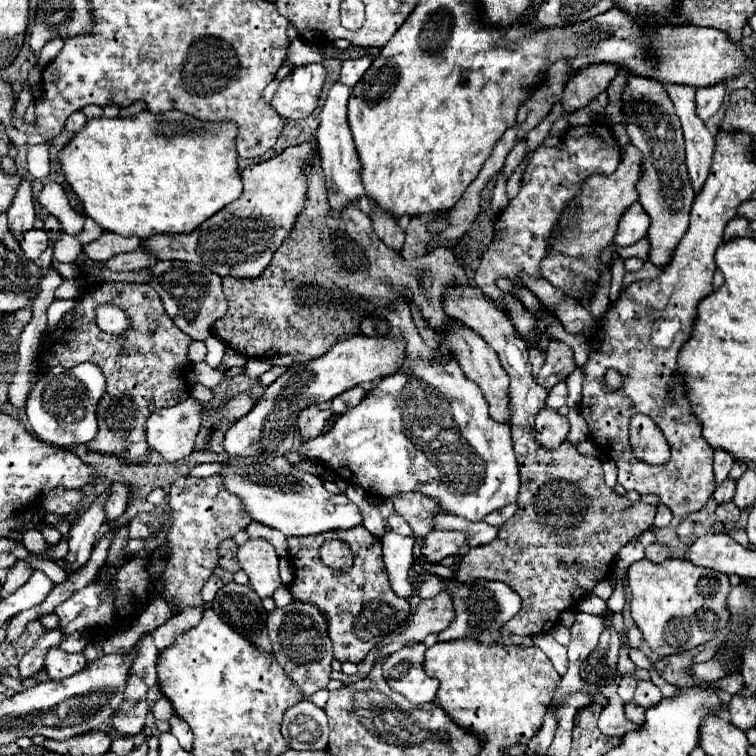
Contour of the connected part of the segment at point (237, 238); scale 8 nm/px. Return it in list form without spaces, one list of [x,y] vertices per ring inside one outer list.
[[[315,144],[289,146],[281,154],[245,166],[241,174],[243,192],[241,196],[207,218],[197,230],[189,234],[155,234],[141,242],[141,248],[153,254],[157,260],[183,260],[195,262],[213,270],[219,276],[245,276],[255,278],[271,262],[273,252],[283,244],[283,240],[293,230],[297,214],[305,208],[307,180],[303,176],[301,164],[311,158]]]

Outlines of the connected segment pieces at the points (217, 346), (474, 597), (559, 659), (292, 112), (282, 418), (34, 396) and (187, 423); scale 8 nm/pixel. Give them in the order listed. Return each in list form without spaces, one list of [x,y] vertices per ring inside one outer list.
[[[209,336],[209,338],[205,340],[205,344],[207,344],[207,358],[205,358],[205,362],[207,362],[211,368],[219,366],[221,360],[223,360],[223,350],[225,350],[223,340],[219,340],[219,338],[215,338],[215,336]]]
[[[441,578],[443,590],[451,594],[453,598],[453,608],[455,608],[455,618],[453,622],[437,634],[439,642],[449,642],[449,640],[459,640],[459,638],[473,638],[479,644],[499,644],[501,642],[501,628],[519,612],[521,608],[521,598],[517,592],[513,592],[507,584],[503,582],[493,582],[493,580],[473,580],[469,584],[459,582],[455,578]]]
[[[539,634],[539,636],[533,638],[533,642],[549,656],[549,660],[555,666],[555,670],[563,676],[567,672],[567,662],[569,662],[567,660],[567,648],[561,646],[561,644],[557,644],[549,634]]]
[[[305,64],[293,68],[291,74],[279,84],[277,94],[271,100],[271,108],[281,118],[307,118],[317,106],[325,74],[323,64]]]
[[[355,336],[335,342],[323,356],[313,358],[305,364],[293,364],[271,386],[267,386],[255,406],[243,418],[233,422],[225,432],[225,450],[229,452],[229,456],[287,454],[295,438],[295,424],[301,410],[329,402],[357,384],[387,376],[397,370],[401,360],[403,340],[397,338]]]
[[[81,362],[73,368],[49,368],[39,376],[39,382],[27,396],[25,414],[33,432],[59,446],[77,446],[91,442],[97,434],[97,404],[105,392],[105,374],[93,362]]]
[[[195,398],[155,410],[147,420],[147,442],[163,454],[167,462],[179,462],[187,456],[197,440],[201,426],[201,406]]]

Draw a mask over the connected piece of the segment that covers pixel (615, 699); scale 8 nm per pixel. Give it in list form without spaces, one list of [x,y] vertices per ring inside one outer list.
[[[616,677],[609,684],[604,687],[591,686],[591,692],[600,692],[601,694],[608,696],[608,704],[603,708],[601,716],[599,716],[599,730],[601,734],[605,736],[611,736],[611,738],[621,738],[623,734],[627,734],[629,730],[635,730],[637,724],[629,722],[623,714],[623,706],[619,704],[625,704],[621,698],[619,698],[617,687],[621,677]]]

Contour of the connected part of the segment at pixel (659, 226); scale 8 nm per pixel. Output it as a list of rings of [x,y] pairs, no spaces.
[[[629,76],[629,82],[623,90],[623,104],[629,138],[645,156],[643,176],[637,184],[637,192],[641,206],[651,216],[649,260],[659,266],[669,264],[675,246],[688,229],[691,206],[695,200],[695,194],[689,186],[689,174],[685,170],[681,122],[673,110],[673,104],[669,102],[665,86],[653,78]]]

